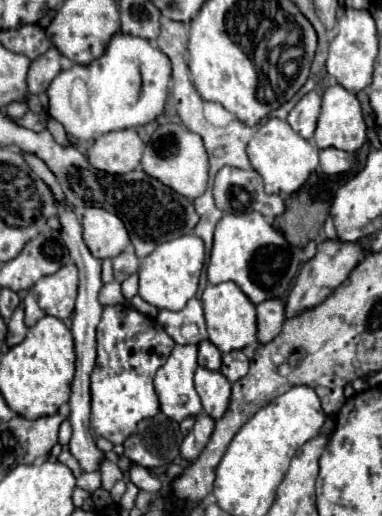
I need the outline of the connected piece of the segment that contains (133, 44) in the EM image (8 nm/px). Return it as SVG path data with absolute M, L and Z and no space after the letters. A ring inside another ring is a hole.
M118 32L110 40L102 58L88 66L74 64L70 70L62 70L54 78L48 88L50 114L64 124L72 138L78 140L90 140L112 130L144 126L162 114L171 72L167 55L162 51L155 53L148 40Z

